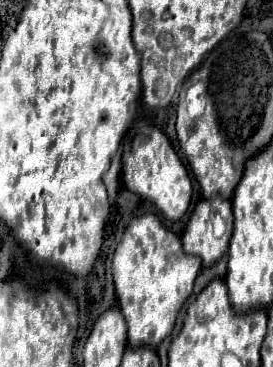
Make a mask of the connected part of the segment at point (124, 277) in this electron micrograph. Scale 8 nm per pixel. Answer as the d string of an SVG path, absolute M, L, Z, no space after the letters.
M143 214L127 224L111 270L117 302L127 322L129 346L157 348L171 334L179 308L193 292L193 282L201 270L199 258L183 254L179 236L167 230L155 214Z

